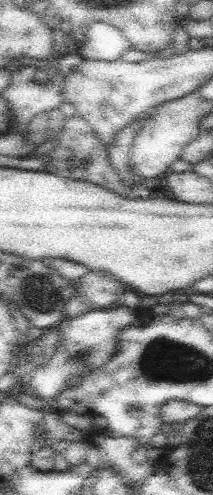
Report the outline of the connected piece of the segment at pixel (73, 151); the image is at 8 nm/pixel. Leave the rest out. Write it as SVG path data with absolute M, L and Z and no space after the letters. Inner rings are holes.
M78 114L73 115L66 119L63 129L57 135L59 142L56 150L49 153L50 161L47 162L45 169L47 172L70 179L89 181L122 197L131 196L132 191L124 187L125 183L111 164L108 148L100 141L89 121Z

